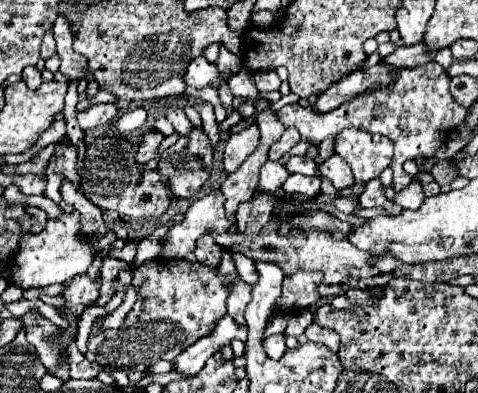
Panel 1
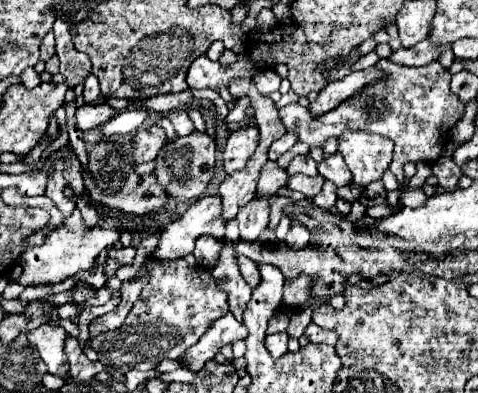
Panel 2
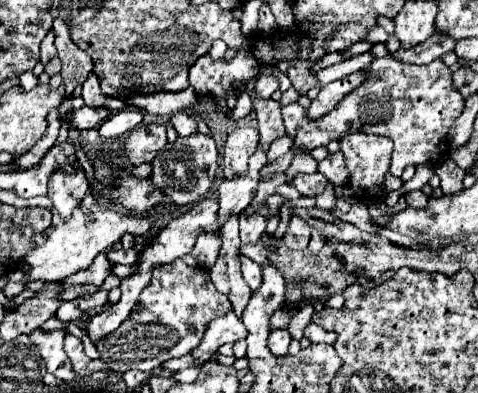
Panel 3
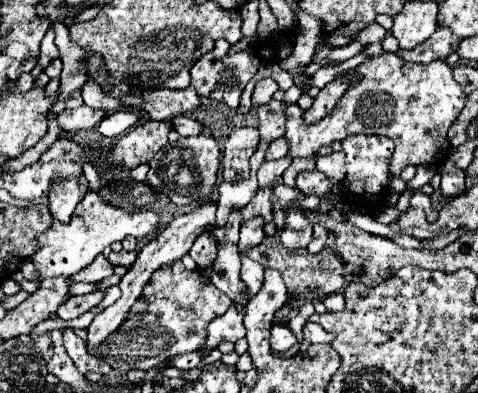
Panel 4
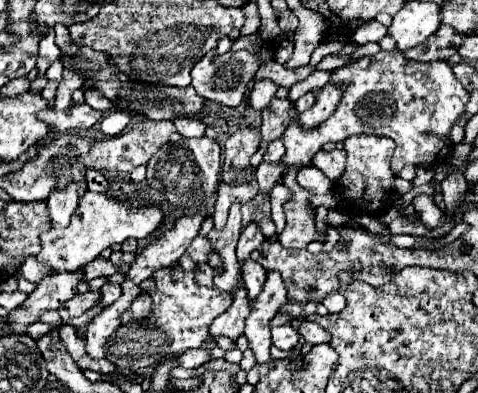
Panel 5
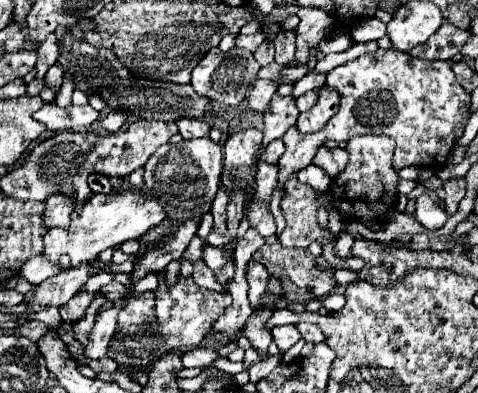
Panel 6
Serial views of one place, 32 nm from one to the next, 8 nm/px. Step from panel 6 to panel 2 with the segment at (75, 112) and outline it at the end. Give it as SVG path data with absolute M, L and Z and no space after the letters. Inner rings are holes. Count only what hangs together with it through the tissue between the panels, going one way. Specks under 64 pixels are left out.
M88 104L76 110L76 120L80 130L92 130L104 122L108 122L112 116L116 114L116 110L110 104Z

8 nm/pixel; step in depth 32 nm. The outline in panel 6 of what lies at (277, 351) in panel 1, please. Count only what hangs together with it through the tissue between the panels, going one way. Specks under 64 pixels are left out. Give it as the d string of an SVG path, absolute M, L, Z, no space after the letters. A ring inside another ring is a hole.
M288 324L288 326L276 326L272 328L272 340L280 350L288 350L292 348L298 340L300 340L300 332L296 330L296 326Z

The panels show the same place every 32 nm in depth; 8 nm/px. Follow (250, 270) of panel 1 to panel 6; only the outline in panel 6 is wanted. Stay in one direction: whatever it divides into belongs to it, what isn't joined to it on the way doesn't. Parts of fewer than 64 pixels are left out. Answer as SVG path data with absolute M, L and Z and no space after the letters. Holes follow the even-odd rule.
M254 260L248 262L246 268L246 280L248 280L248 300L252 304L252 308L258 308L260 304L260 296L266 292L266 284L268 284L268 270L262 264L256 264Z

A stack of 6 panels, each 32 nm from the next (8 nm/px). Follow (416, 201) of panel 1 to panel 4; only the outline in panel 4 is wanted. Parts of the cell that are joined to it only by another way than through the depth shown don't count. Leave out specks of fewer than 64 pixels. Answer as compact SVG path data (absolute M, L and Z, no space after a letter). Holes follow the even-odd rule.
M420 190L414 192L412 198L410 198L410 206L412 206L412 208L420 208L420 210L424 210L424 212L428 212L428 208L432 208L430 204L432 204L430 196L426 196L426 194L420 192Z

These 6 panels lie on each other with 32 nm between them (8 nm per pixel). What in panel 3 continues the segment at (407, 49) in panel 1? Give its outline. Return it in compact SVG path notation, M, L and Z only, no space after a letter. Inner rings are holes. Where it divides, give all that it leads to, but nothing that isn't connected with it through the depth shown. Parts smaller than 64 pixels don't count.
M432 36L428 40L424 40L422 44L416 44L414 48L400 48L396 54L396 60L404 62L404 64L430 64L432 60L440 58L446 52L452 52L456 40L432 40Z

